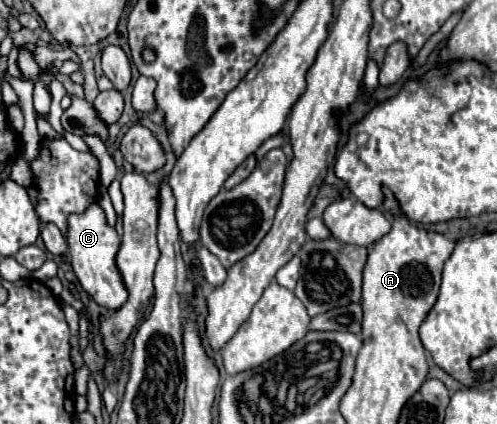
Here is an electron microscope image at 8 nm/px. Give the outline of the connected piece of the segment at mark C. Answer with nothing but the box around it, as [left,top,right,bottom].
[66,202,126,310]

